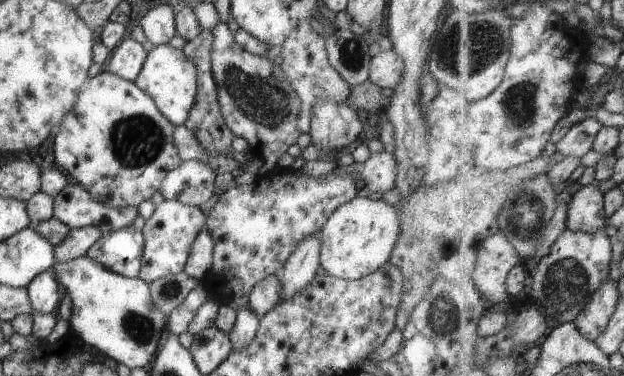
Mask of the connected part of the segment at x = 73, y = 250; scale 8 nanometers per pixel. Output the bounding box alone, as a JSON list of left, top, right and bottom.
[53,227,102,262]

